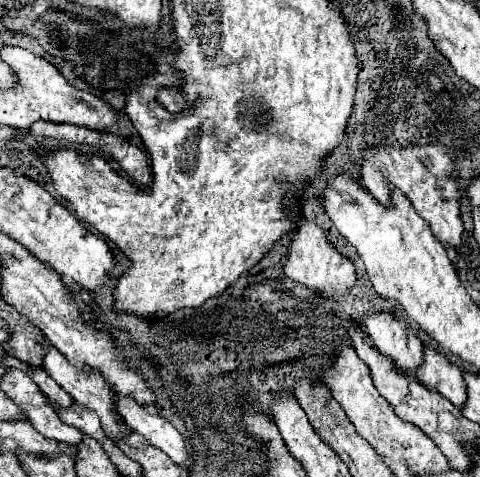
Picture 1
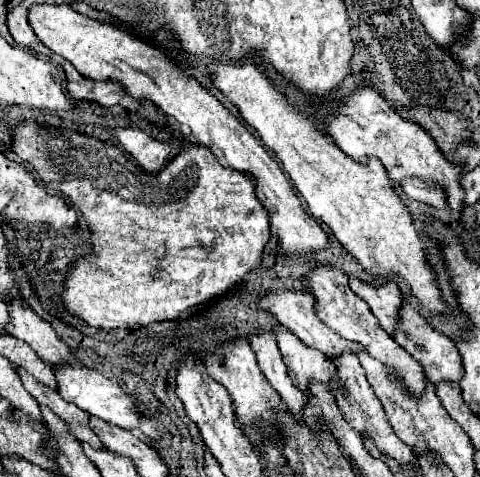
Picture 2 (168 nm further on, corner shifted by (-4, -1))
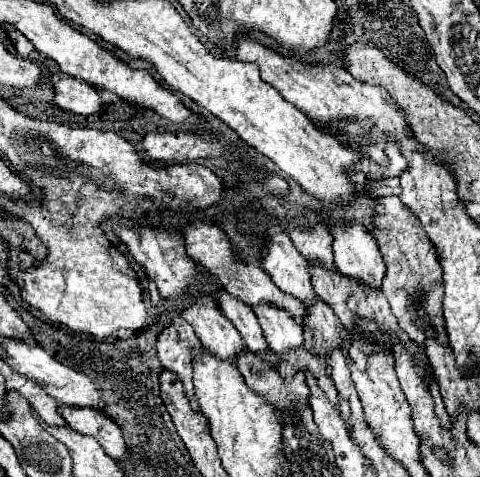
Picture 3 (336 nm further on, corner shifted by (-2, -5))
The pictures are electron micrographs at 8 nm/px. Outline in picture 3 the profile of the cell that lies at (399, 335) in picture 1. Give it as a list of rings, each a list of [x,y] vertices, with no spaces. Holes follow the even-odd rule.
[[[357,221],[329,227],[333,237],[335,267],[347,277],[359,277],[371,287],[381,287],[385,263],[375,237]]]

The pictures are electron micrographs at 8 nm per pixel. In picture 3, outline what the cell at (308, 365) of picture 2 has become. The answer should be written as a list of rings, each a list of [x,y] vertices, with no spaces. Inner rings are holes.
[[[255,305],[255,315],[263,329],[269,347],[279,355],[289,349],[303,347],[303,327],[293,319],[291,313],[275,305]]]

